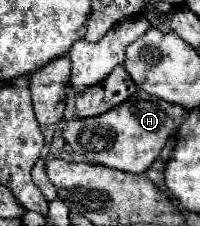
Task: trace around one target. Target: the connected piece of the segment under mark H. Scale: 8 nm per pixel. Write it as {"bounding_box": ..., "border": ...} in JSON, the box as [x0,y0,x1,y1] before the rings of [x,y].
{"bounding_box":[64,91,184,175],"border":[[[138,91],[136,95],[132,95],[132,99],[128,99],[128,103],[118,105],[106,115],[98,115],[94,119],[66,121],[64,141],[76,153],[84,155],[88,163],[142,175],[160,157],[160,151],[166,145],[168,137],[176,131],[176,127],[182,125],[182,115],[184,109],[180,105]]]}

